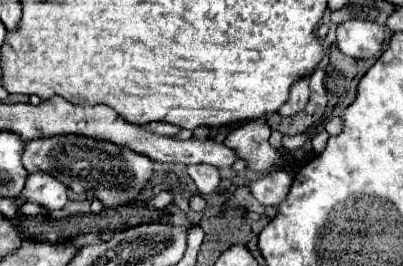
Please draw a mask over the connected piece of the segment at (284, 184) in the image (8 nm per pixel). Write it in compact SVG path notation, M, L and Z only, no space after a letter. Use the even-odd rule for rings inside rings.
M279 169L249 183L249 189L261 205L279 205L287 197L291 181L293 177L287 171Z

